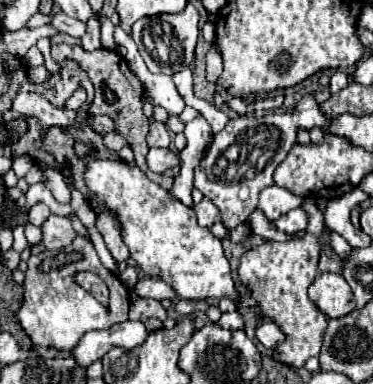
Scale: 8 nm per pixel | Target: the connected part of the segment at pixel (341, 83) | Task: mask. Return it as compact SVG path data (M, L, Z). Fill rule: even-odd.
M336 72L336 74L332 74L332 78L330 78L328 92L330 92L330 94L336 94L336 92L342 90L346 84L348 84L348 76L346 76L344 72Z

